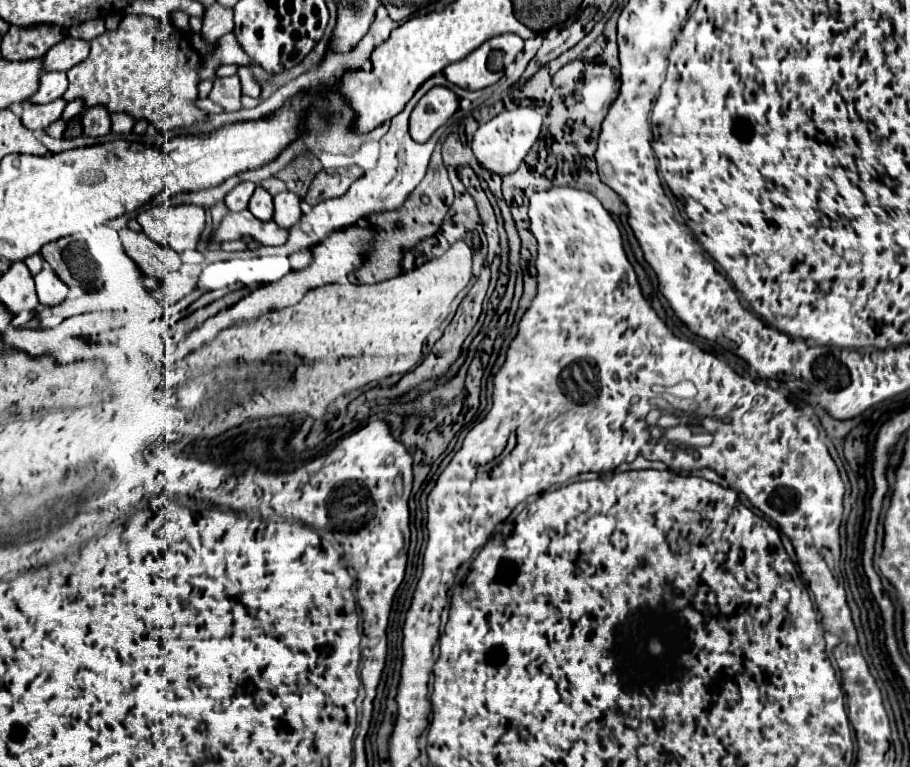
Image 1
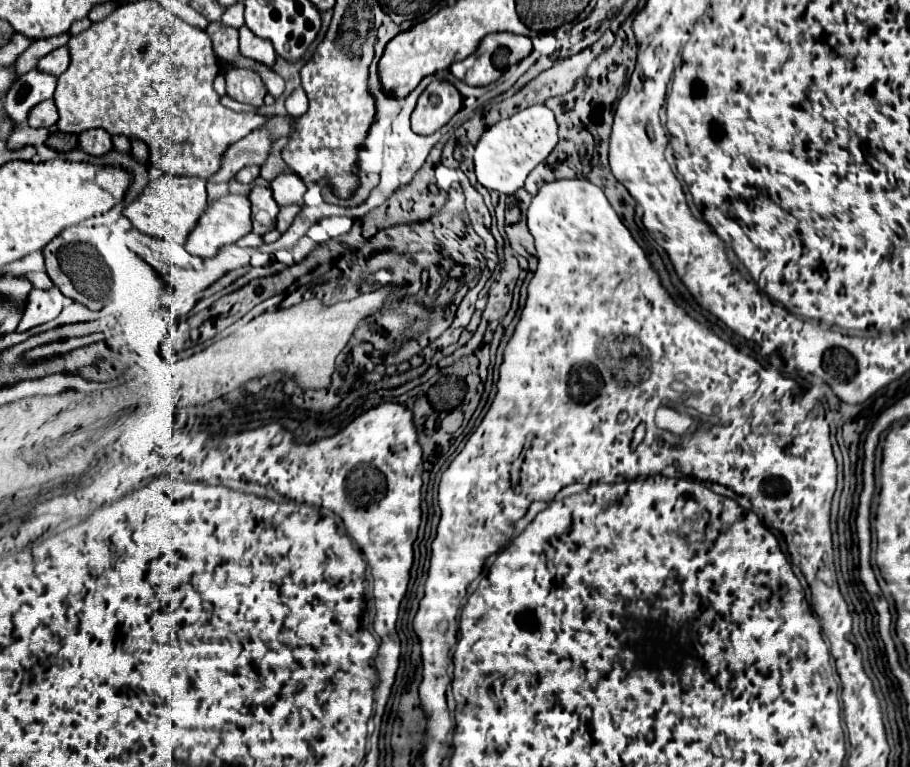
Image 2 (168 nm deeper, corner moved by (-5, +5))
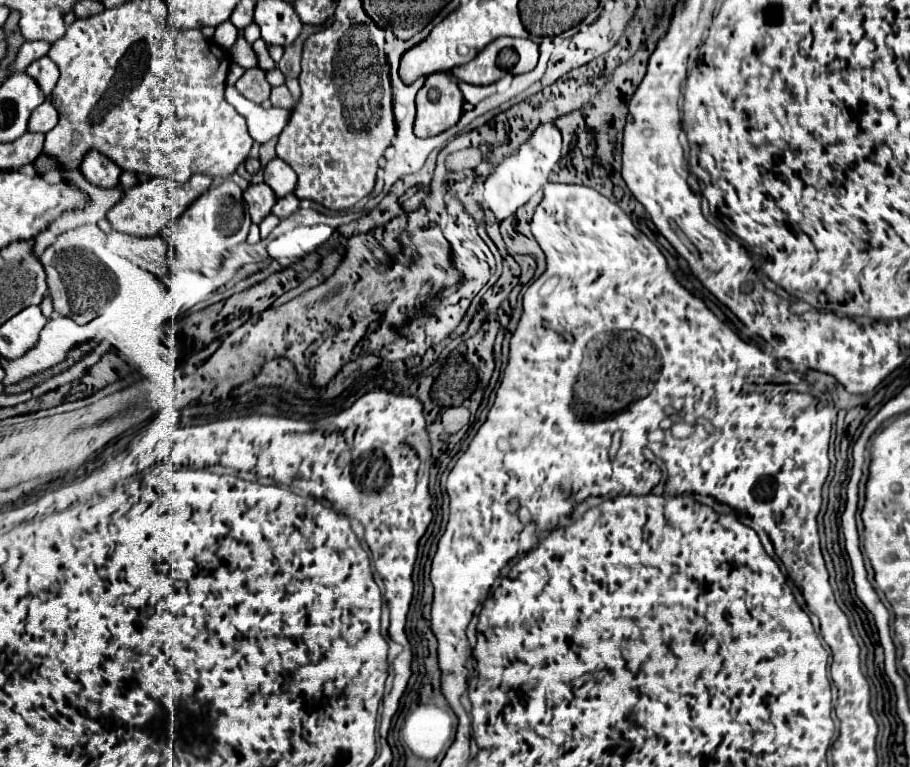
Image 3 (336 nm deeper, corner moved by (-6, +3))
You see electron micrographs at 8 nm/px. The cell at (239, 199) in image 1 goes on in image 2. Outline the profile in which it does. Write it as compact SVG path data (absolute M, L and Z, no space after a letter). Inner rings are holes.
M247 165L247 167L243 167L243 171L239 171L237 173L237 181L239 183L245 183L245 185L251 185L255 179L259 177L259 167L257 165Z

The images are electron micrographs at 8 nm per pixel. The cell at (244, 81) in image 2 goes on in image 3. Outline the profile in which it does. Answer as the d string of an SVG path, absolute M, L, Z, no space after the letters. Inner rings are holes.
M246 69L234 87L256 105L262 105L262 101L270 97L270 83L266 81L262 69Z

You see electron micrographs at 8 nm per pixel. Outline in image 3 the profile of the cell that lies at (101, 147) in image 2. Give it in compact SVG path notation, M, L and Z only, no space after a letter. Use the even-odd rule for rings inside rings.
M90 149L80 165L80 171L86 175L88 181L100 185L100 187L112 187L118 185L118 177L122 173L120 167L110 157L104 157L104 153Z

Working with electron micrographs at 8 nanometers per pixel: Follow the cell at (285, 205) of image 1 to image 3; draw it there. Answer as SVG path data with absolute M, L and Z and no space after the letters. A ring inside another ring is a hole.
M278 157L272 159L264 169L264 183L272 187L276 197L284 197L288 193L294 193L296 181L298 181L298 177L292 171L292 167Z

